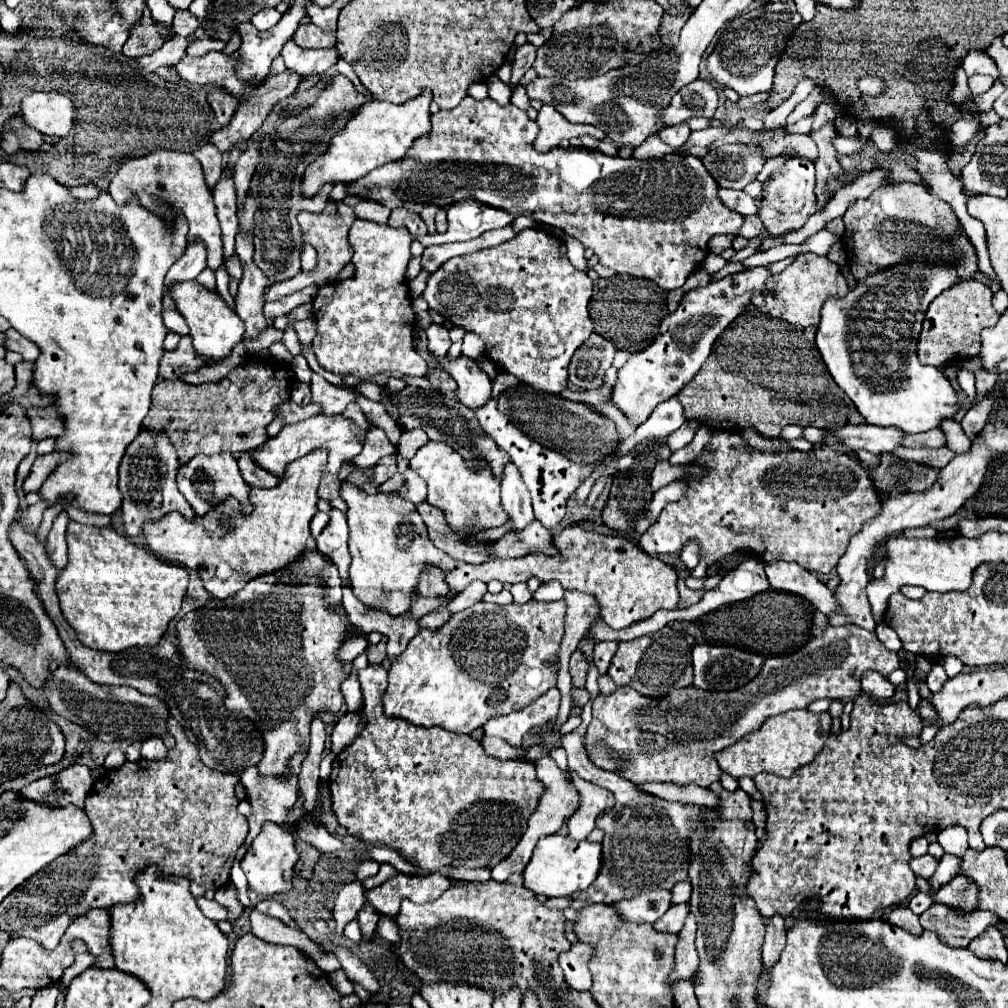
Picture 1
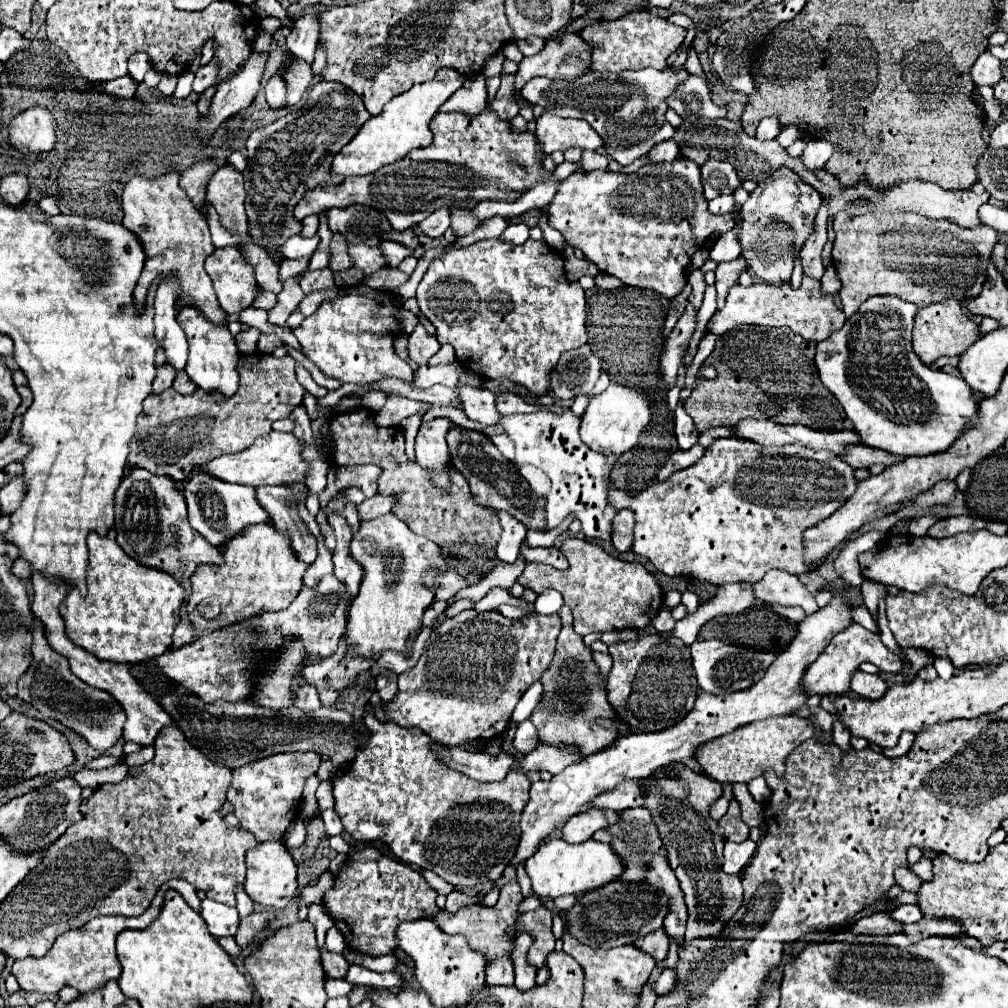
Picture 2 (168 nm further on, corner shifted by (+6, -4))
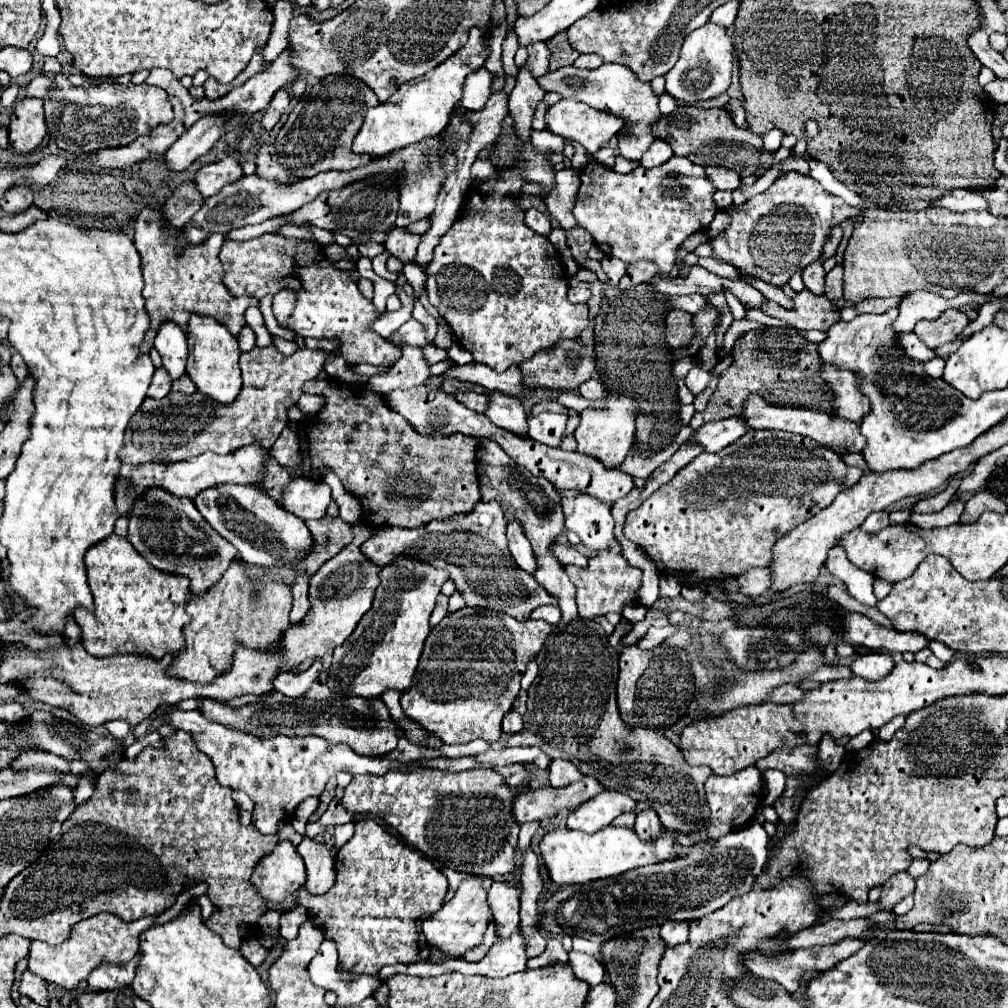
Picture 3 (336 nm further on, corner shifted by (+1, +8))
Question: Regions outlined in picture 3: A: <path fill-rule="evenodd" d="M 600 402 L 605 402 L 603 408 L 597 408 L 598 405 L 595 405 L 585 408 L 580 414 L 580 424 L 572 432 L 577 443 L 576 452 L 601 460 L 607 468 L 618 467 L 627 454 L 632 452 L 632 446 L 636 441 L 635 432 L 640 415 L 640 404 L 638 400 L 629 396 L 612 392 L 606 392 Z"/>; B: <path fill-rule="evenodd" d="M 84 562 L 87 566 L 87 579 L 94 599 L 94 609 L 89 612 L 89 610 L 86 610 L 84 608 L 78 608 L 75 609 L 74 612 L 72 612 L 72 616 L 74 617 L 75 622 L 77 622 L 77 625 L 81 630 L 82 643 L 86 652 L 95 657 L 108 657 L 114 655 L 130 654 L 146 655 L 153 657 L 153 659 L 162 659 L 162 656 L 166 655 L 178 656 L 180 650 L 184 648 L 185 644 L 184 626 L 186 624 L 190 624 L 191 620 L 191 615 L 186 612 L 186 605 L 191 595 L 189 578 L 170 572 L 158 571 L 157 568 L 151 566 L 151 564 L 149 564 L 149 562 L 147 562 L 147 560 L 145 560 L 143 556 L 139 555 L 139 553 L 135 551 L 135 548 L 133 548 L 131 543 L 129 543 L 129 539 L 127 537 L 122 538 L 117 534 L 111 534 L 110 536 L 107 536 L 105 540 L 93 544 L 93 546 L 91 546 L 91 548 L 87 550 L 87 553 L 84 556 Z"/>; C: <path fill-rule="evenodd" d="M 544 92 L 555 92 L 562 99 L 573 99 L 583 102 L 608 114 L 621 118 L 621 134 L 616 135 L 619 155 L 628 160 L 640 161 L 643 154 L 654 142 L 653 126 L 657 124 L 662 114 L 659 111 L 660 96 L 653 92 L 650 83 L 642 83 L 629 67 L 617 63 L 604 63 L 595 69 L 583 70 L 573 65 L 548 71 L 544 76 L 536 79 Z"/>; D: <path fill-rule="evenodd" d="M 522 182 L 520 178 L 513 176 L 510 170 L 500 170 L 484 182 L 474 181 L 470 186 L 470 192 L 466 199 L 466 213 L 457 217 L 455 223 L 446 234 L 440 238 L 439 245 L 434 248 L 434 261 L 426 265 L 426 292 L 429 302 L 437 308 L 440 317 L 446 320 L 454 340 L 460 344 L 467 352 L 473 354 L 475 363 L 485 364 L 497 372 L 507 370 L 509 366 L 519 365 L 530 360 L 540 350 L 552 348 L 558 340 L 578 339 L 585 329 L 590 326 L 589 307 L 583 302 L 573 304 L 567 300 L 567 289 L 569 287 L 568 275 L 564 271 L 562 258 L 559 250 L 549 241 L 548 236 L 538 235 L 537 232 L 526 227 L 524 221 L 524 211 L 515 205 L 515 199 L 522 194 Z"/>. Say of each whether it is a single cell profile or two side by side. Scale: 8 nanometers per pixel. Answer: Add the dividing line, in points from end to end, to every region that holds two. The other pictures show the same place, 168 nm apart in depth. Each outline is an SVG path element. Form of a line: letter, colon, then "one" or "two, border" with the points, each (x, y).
A: one
B: one
C: one
D: one

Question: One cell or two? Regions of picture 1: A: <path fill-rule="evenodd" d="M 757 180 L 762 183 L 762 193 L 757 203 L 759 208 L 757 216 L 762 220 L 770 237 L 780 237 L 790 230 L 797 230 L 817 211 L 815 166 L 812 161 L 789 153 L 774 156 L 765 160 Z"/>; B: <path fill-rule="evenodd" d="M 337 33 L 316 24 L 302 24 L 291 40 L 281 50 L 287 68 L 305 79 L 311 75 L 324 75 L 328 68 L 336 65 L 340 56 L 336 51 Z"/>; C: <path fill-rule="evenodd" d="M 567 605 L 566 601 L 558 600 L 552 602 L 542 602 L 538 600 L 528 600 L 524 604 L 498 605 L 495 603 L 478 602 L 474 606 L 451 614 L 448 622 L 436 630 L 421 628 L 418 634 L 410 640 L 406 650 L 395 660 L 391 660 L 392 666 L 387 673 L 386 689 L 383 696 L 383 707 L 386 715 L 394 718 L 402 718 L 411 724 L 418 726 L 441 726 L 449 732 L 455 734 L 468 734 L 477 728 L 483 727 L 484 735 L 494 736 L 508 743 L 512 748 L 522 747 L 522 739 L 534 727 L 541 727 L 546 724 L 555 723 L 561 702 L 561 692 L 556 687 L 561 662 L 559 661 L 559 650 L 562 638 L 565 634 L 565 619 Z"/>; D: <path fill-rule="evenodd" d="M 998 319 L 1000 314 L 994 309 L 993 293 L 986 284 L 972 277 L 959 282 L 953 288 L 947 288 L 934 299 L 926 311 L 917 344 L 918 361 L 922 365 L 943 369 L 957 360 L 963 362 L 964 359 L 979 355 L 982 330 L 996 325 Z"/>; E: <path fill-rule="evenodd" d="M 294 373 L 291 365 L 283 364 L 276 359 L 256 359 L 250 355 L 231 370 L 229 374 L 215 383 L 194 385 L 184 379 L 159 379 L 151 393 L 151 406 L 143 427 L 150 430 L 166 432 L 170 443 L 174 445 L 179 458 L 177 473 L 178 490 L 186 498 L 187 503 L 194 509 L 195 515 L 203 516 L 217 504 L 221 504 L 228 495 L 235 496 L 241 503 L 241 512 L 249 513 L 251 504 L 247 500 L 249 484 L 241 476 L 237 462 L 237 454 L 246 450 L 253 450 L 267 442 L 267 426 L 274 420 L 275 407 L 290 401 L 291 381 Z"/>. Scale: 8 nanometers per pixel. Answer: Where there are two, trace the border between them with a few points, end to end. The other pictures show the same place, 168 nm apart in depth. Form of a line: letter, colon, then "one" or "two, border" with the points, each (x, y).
A: two, border (792, 156), (777, 169), (762, 183)
B: two, border (291, 38), (299, 47), (334, 47)
C: two, border (555, 687), (552, 687), (520, 710), (490, 717), (483, 724), (483, 727)
D: one
E: two, border (236, 457), (229, 452), (212, 454), (199, 452), (186, 461), (179, 463)

